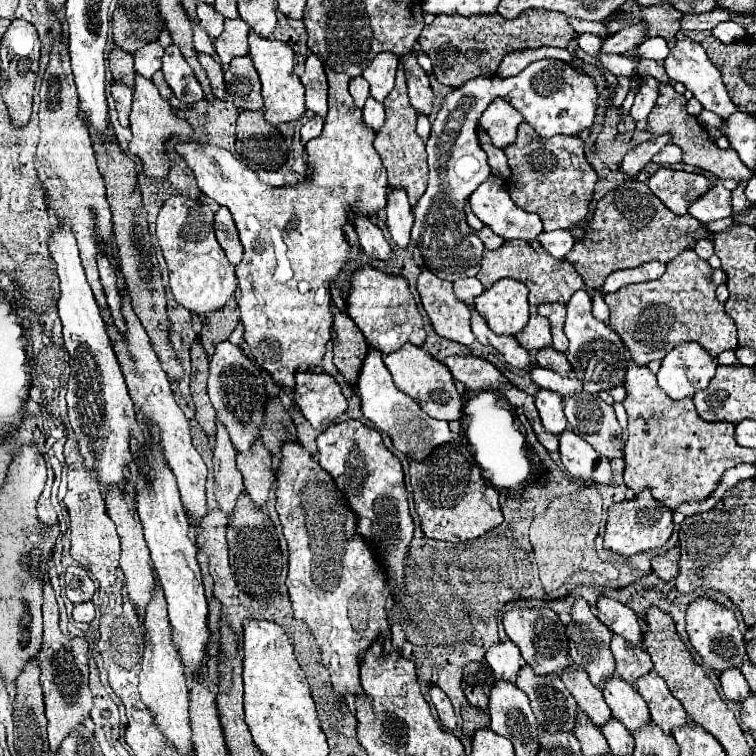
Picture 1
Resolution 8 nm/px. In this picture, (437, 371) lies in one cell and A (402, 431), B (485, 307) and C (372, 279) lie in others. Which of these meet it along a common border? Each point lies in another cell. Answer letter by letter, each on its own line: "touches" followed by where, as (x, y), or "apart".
A: touches (408, 395)
B: apart
C: touches (403, 345)

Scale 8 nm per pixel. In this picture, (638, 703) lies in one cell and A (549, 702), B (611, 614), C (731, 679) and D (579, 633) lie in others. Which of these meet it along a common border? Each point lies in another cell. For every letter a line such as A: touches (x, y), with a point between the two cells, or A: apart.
A: apart
B: apart
C: apart
D: touches (605, 679)

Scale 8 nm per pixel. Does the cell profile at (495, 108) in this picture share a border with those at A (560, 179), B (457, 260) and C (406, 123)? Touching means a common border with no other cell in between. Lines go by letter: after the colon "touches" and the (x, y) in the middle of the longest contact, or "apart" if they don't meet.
A: touches (516, 136)
B: touches (508, 104)
C: apart

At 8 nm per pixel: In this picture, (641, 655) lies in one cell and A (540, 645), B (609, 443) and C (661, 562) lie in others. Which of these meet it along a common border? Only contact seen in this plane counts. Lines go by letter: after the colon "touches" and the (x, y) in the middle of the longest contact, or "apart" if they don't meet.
A: apart
B: apart
C: apart

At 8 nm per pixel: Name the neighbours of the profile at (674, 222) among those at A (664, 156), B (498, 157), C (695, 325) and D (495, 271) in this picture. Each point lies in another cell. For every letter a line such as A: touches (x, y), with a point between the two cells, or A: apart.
A: apart
B: apart
C: touches (678, 253)
D: touches (575, 271)

